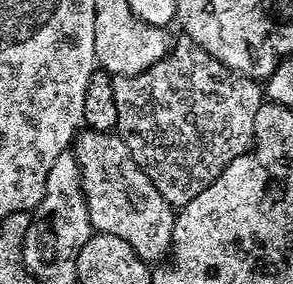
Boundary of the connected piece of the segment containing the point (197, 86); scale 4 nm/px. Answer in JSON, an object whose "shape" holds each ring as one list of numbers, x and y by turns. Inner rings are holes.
{"shape":[[180,40,153,68,145,68,145,72,128,78,112,77,111,83,113,104,117,106,115,130,125,148,129,148,131,159,149,176,153,188,161,192,172,208,189,204,234,158,247,153,253,141,251,122,261,105,260,87,258,90,252,79,234,74,217,59,209,57,195,42]]}

